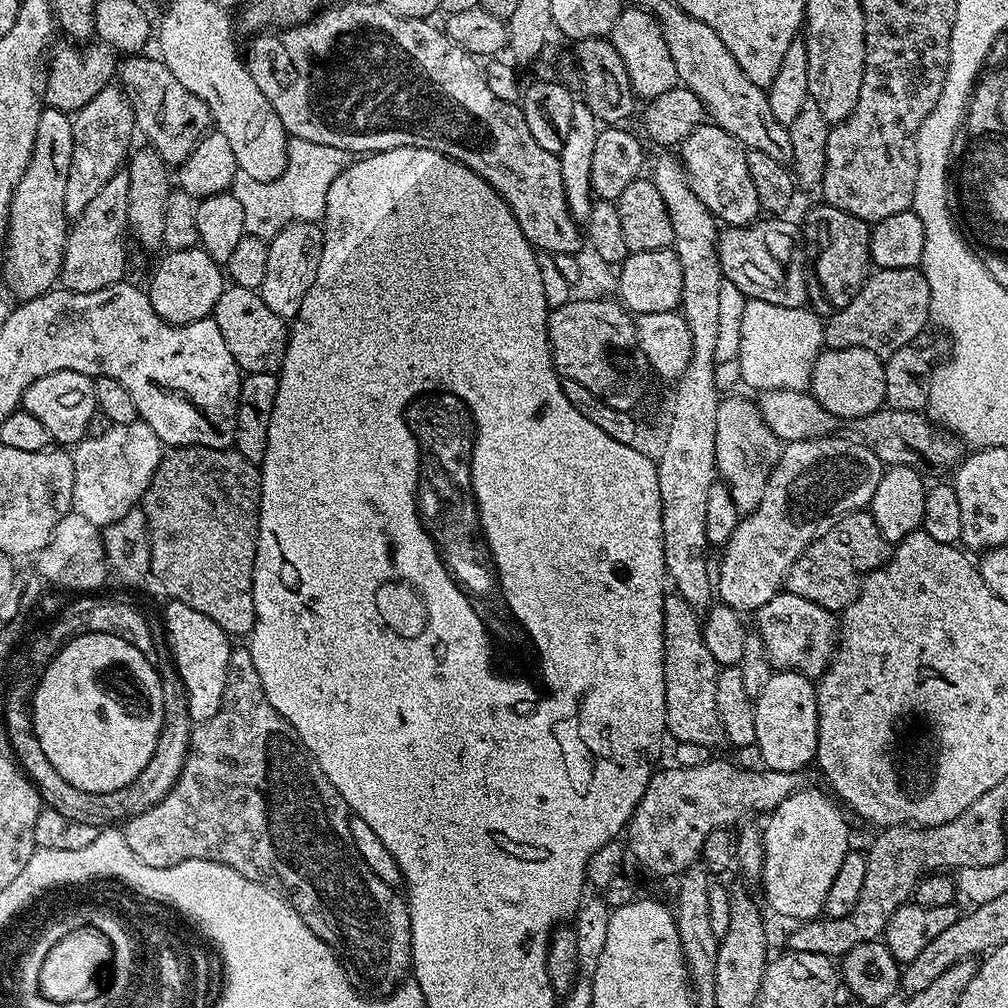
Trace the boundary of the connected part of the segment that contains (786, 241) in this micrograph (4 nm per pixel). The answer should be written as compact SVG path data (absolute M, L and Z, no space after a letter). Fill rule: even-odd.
M761 218L753 224L728 226L720 233L718 262L729 285L741 292L741 297L762 302L774 302L774 306L802 308L810 300L810 256L804 253L806 241L799 223L791 224L788 218Z

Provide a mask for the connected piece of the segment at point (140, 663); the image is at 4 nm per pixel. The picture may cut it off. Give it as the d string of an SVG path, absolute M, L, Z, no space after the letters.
M114 634L74 636L43 669L31 697L32 726L50 763L79 791L113 792L138 778L152 760L162 730L162 682L157 665Z

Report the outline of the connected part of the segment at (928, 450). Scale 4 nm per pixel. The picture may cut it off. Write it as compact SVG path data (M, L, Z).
M887 406L851 421L851 431L866 445L885 466L892 464L897 470L912 468L925 477L944 478L959 465L966 455L965 445L959 436L935 425L924 412L898 410Z

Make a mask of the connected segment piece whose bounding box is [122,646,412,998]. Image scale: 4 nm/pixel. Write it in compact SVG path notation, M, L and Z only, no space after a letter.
M236 646L233 647L230 654L228 673L226 674L226 690L222 694L222 706L218 706L218 714L214 714L214 718L201 720L193 727L192 737L188 743L186 762L182 766L182 774L178 774L178 782L174 782L173 789L167 795L166 800L158 802L158 806L150 806L150 810L146 810L146 814L138 814L133 820L127 821L123 825L122 831L126 838L126 846L130 846L130 850L134 850L136 857L146 866L179 868L182 862L191 860L218 862L220 867L234 870L246 878L250 878L250 882L258 882L270 889L271 892L283 896L302 918L302 922L306 922L306 926L310 926L310 930L314 934L318 934L318 938L322 938L322 942L326 942L326 946L336 955L336 960L342 966L352 987L369 998L379 998L389 996L399 984L403 984L412 966L408 906L405 897L397 889L386 886L386 882L382 882L382 878L378 878L378 874L374 874L374 870L370 870L366 866L366 862L362 862L362 858L357 854L350 838L349 819L350 809L338 794L338 790L334 790L334 786L326 778L326 774L322 774L318 762L304 749L300 737L288 725L286 718L282 718L282 714L278 714L278 710L274 710L274 706L270 706L270 698L266 698L266 690L262 690L262 678L258 678L258 670L254 670L254 658L251 651L247 647Z

